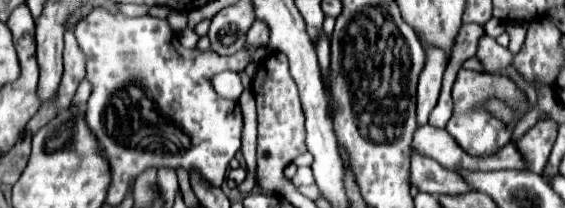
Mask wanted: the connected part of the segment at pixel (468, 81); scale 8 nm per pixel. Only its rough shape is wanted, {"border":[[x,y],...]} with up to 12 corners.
{"border":[[464,70],[446,130],[468,154],[490,156],[512,140],[486,110],[504,102],[522,120],[530,100],[510,78]]}

